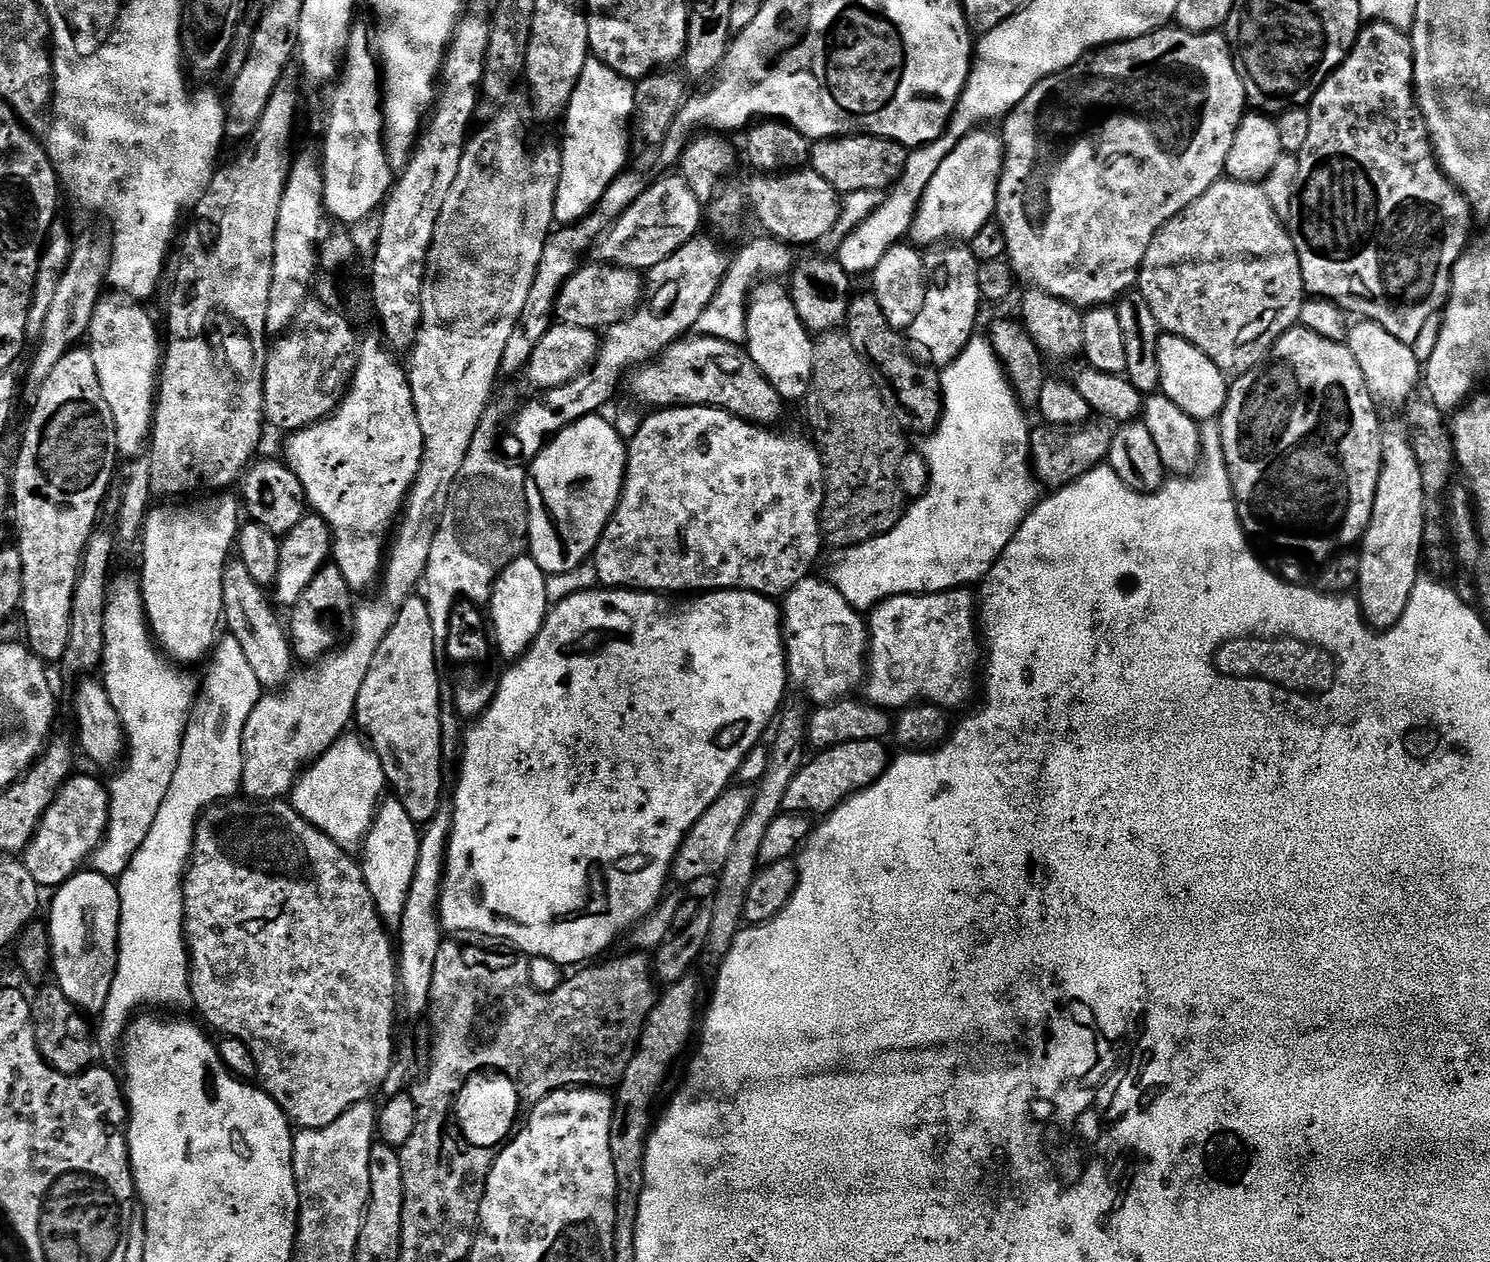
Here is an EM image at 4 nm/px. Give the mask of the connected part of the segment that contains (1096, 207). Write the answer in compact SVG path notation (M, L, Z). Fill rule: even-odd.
M1165 26L1133 40L1109 44L1101 47L1095 54L1089 55L1083 62L1075 64L1073 68L1067 68L1038 82L1038 86L1034 86L1034 90L1030 90L1030 94L1022 98L1019 106L1008 113L1006 159L1004 175L1000 178L1000 186L996 193L996 216L1006 234L1007 259L1011 261L1017 277L1024 279L1025 276L1026 279L1032 280L1028 282L1035 287L1063 300L1069 300L1084 310L1111 305L1119 301L1129 290L1137 287L1140 267L1146 258L1146 250L1150 250L1150 242L1154 242L1154 234L1158 234L1158 230L1162 230L1162 226L1166 226L1170 218L1182 214L1186 206L1202 198L1202 194L1206 194L1206 190L1210 190L1210 186L1214 186L1216 181L1225 175L1224 167L1230 154L1230 146L1234 146L1234 134L1238 130L1240 119L1249 107L1247 106L1249 89L1246 87L1245 77L1238 67L1233 45L1232 48L1228 45L1224 34L1220 30L1188 32L1179 26Z

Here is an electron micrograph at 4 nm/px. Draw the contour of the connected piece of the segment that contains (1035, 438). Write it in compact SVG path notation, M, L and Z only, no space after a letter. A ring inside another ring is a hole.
M1093 418L1081 424L1048 424L1032 433L1034 470L1041 481L1048 480L1049 489L1065 488L1090 470L1101 467L1111 457L1117 421Z

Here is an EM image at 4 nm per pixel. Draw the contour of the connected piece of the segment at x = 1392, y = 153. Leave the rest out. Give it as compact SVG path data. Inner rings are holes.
M1368 22L1361 27L1360 37L1352 52L1333 70L1330 78L1314 94L1307 105L1310 114L1310 138L1308 149L1302 164L1306 171L1302 176L1302 191L1298 196L1298 216L1300 232L1304 235L1304 244L1299 245L1300 265L1304 271L1304 287L1313 297L1327 298L1339 302L1345 309L1353 308L1361 312L1361 317L1376 321L1392 333L1404 344L1414 345L1422 331L1422 326L1429 320L1430 314L1441 311L1452 295L1452 271L1460 257L1465 255L1469 247L1468 235L1472 232L1474 213L1467 197L1453 181L1444 175L1440 167L1433 145L1430 143L1428 121L1425 120L1421 105L1416 104L1418 89L1416 87L1416 61L1412 48L1411 35L1405 29L1396 28L1385 22Z

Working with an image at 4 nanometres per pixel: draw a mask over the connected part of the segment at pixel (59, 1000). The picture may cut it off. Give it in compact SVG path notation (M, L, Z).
M59 986L44 988L34 996L34 1015L36 1018L36 1041L40 1053L52 1067L60 1072L79 1074L88 1071L97 1063L98 1040L94 1028L84 1021L85 1013L72 1003Z

